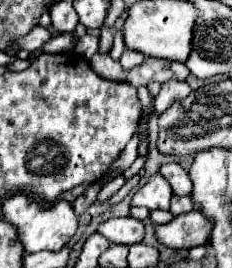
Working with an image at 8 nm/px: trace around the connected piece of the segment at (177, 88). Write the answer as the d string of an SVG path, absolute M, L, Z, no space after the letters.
M166 81L162 83L162 89L160 93L154 98L154 109L156 109L156 115L160 111L164 111L166 107L170 107L174 101L180 101L184 97L190 95L190 87L186 81Z

